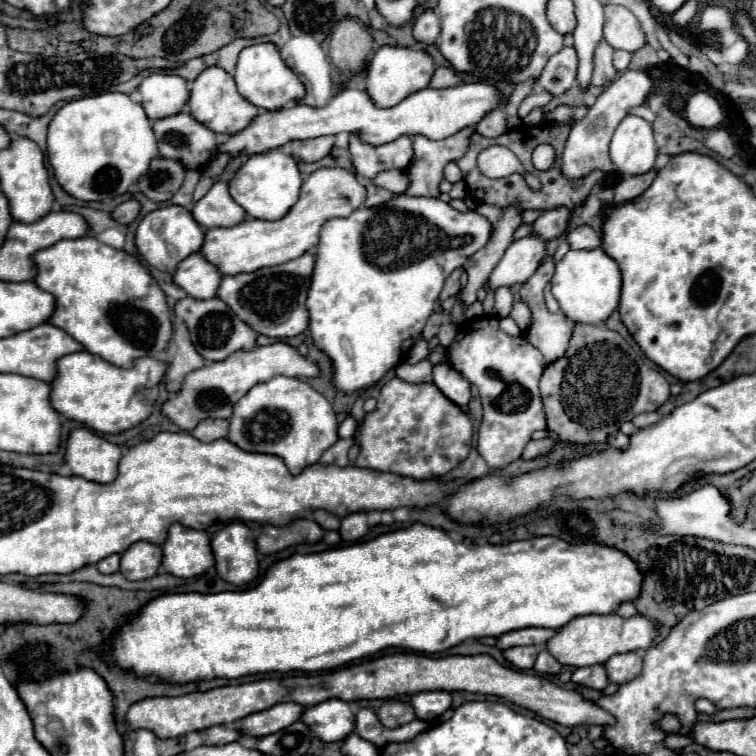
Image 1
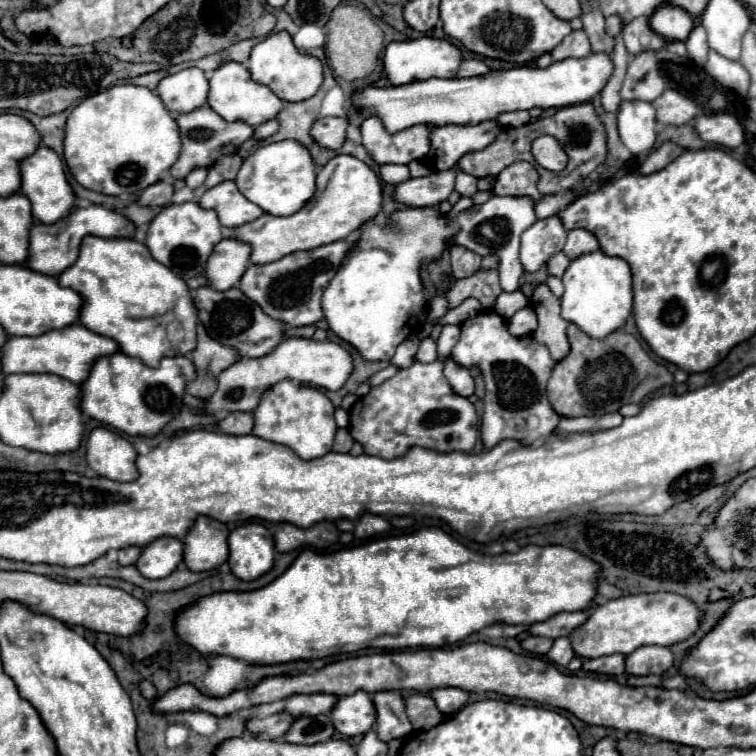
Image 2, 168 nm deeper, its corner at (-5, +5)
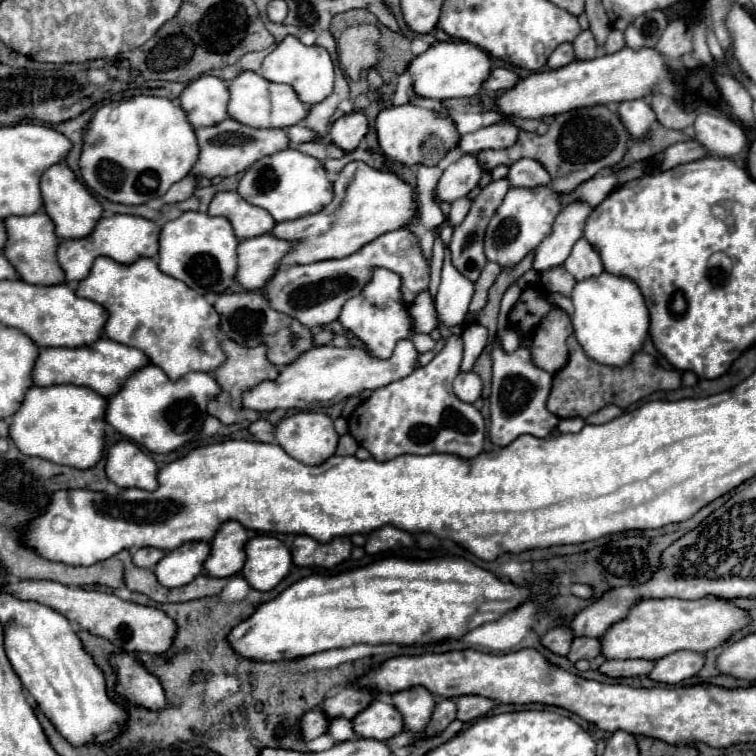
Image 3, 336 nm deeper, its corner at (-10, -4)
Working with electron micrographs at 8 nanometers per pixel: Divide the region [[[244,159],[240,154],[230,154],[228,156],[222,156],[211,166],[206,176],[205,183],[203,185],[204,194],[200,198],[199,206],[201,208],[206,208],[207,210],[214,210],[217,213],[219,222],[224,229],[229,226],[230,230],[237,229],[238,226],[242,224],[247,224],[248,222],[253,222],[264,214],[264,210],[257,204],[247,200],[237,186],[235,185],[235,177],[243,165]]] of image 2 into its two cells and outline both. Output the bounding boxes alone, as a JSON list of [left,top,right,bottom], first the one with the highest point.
[[203,154,244,189],[198,181,264,229]]

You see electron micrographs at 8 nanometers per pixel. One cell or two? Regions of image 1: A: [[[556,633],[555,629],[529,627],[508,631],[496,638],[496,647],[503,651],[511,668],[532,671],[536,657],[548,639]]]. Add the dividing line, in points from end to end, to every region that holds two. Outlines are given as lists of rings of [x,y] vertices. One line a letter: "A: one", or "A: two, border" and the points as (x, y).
A: two, border (541, 649), (537, 645), (517, 645), (510, 646), (503, 651)

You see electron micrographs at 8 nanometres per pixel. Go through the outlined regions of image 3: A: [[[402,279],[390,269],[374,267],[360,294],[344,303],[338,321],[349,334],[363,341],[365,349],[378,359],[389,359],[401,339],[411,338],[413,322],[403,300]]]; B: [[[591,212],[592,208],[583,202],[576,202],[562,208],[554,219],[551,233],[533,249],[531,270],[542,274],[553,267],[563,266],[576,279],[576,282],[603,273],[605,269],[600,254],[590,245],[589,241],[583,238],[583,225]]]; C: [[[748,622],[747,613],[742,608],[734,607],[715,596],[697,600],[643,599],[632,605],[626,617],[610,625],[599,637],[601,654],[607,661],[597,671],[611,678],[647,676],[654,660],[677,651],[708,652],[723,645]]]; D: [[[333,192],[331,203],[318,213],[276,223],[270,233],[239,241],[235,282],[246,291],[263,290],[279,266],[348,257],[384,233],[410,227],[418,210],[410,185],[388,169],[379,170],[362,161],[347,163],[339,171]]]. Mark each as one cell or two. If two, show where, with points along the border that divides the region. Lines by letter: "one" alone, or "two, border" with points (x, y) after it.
A: one
B: two, border (582, 238), (571, 247), (563, 266)
C: two, border (607, 660), (612, 658), (644, 658), (653, 661)
D: two, border (269, 233), (292, 242), (292, 246), (279, 259), (279, 265)

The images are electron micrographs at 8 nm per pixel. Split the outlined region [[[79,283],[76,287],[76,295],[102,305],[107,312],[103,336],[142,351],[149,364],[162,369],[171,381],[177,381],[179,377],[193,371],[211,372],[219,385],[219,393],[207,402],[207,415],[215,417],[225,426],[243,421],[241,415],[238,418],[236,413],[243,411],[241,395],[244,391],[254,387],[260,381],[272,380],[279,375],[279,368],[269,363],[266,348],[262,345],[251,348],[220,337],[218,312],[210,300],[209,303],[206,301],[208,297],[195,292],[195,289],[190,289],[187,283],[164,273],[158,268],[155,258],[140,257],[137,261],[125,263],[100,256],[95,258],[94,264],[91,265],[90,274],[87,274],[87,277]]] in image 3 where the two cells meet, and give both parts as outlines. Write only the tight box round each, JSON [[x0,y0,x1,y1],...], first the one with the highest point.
[[76,256,225,381],[206,337,279,426]]

